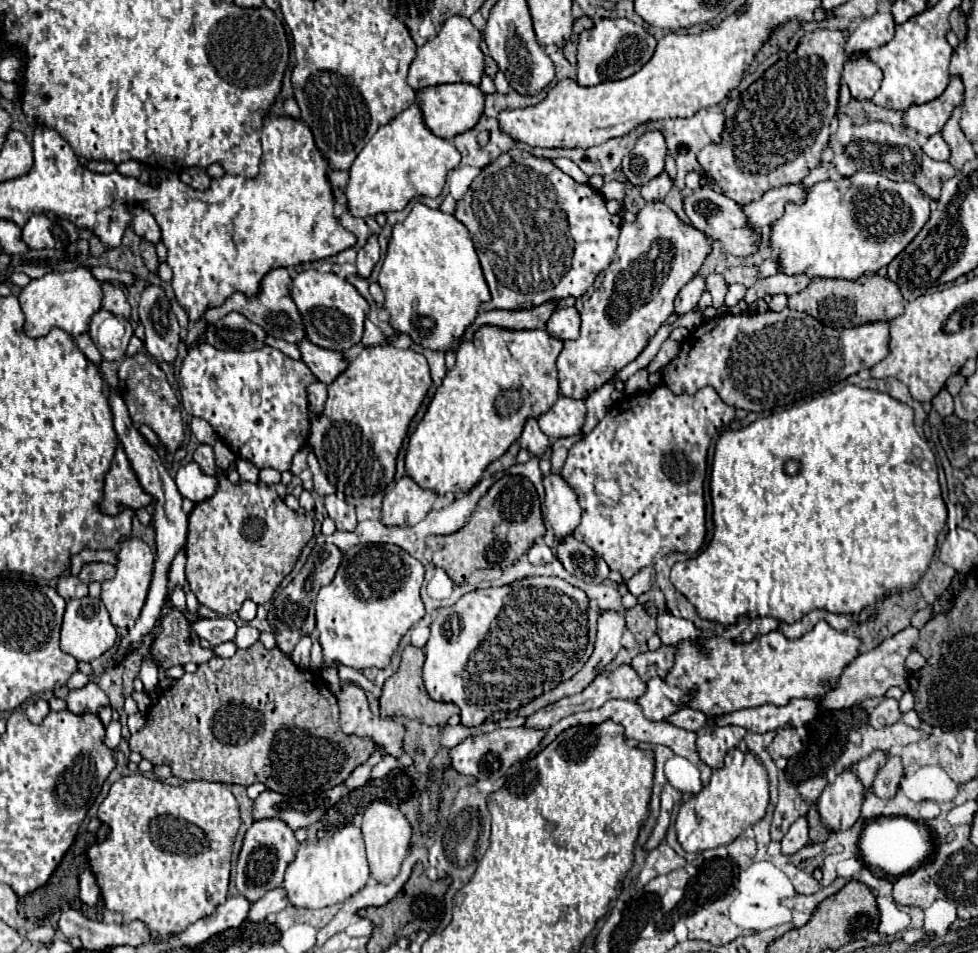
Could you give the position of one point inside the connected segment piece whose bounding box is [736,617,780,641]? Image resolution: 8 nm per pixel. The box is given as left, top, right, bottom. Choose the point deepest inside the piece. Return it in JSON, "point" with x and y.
{"point":[763,624]}

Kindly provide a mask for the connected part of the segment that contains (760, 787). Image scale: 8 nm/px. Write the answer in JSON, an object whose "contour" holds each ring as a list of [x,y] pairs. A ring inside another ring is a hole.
{"contour":[[[730,749],[724,759],[724,767],[712,771],[712,777],[704,789],[690,797],[678,811],[676,833],[678,843],[686,853],[702,853],[720,845],[732,843],[744,829],[752,827],[766,815],[768,807],[768,775],[752,753]]]}

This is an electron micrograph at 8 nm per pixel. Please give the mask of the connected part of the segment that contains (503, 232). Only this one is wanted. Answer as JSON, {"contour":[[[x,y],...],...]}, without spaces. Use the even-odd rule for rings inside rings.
{"contour":[[[508,151],[490,163],[490,173],[480,173],[456,203],[454,217],[468,227],[492,293],[492,299],[482,305],[484,311],[532,309],[552,299],[578,299],[594,285],[596,277],[608,269],[618,247],[618,227],[612,225],[602,195],[590,185],[576,183],[548,159],[534,157],[526,151]]]}

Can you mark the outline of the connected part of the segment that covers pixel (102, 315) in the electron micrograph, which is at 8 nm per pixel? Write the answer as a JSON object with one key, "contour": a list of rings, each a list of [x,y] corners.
{"contour":[[[98,311],[94,317],[92,317],[92,321],[90,321],[90,337],[92,337],[92,341],[94,343],[98,343],[98,327],[100,327],[100,323],[104,321],[104,319],[108,319],[108,317],[112,317],[112,313],[110,311]]]}

